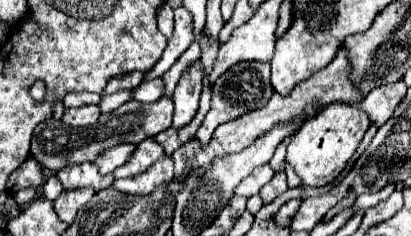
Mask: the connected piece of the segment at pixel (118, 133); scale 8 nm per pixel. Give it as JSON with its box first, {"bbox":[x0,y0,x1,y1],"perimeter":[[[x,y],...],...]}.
{"bbox":[31,96,173,172],"perimeter":[[[163,96],[153,104],[141,104],[137,100],[129,100],[121,108],[117,108],[115,112],[101,114],[97,124],[91,124],[91,126],[73,128],[73,126],[63,124],[61,120],[51,118],[51,120],[41,122],[35,128],[33,140],[31,140],[31,154],[37,156],[37,160],[45,168],[57,172],[65,164],[95,162],[95,158],[101,152],[105,152],[105,150],[109,150],[109,148],[113,148],[117,144],[125,144],[125,142],[139,144],[145,138],[153,138],[159,132],[167,130],[171,126],[171,120],[173,120],[173,100],[171,100],[171,96]]]}

